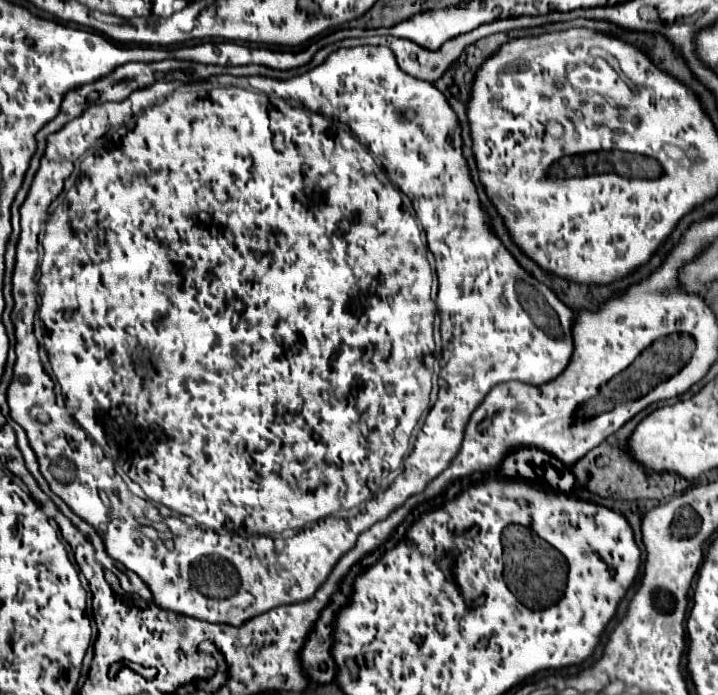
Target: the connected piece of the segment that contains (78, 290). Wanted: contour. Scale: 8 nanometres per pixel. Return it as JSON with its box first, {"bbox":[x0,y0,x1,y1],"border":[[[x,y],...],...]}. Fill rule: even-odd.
{"bbox":[7,45,573,625],"border":[[[365,45],[365,47],[353,47],[353,49],[337,49],[337,51],[333,51],[333,53],[331,53],[331,55],[329,55],[329,57],[327,57],[327,59],[325,59],[325,61],[323,61],[323,63],[321,63],[321,65],[317,65],[317,67],[313,67],[313,69],[309,69],[309,71],[305,71],[305,73],[303,73],[303,75],[295,75],[295,77],[291,77],[291,79],[287,79],[287,81],[279,81],[279,79],[269,79],[269,77],[261,77],[261,79],[259,79],[259,77],[241,77],[241,79],[237,79],[237,77],[229,77],[229,75],[223,75],[223,77],[211,77],[211,79],[209,79],[209,81],[203,81],[203,83],[193,83],[193,85],[187,85],[187,87],[195,87],[195,91],[185,91],[185,87],[181,87],[181,83],[155,83],[155,85],[151,85],[151,87],[145,87],[145,89],[137,89],[137,91],[135,91],[135,93],[131,93],[131,95],[129,95],[129,97],[127,97],[127,99],[125,99],[125,101],[121,101],[121,103],[103,103],[103,105],[91,105],[91,107],[89,107],[89,109],[87,109],[87,111],[85,111],[85,113],[83,113],[83,115],[81,115],[81,117],[77,117],[77,119],[73,119],[73,121],[69,121],[69,123],[67,123],[67,125],[65,125],[65,127],[63,127],[63,129],[61,129],[61,131],[57,131],[57,133],[53,133],[53,135],[49,135],[49,139],[47,139],[47,144],[46,144],[46,149],[45,149],[45,152],[44,152],[44,155],[43,155],[43,157],[42,157],[42,158],[41,158],[41,160],[40,160],[40,166],[39,166],[39,169],[38,169],[38,171],[37,171],[37,172],[36,172],[36,174],[35,174],[35,176],[34,176],[34,179],[33,179],[33,182],[32,182],[32,184],[31,184],[31,187],[30,187],[30,189],[29,189],[29,192],[28,192],[28,194],[27,194],[27,197],[26,197],[26,199],[25,199],[25,201],[24,201],[24,202],[23,202],[23,204],[22,204],[22,205],[21,205],[21,207],[20,207],[20,218],[21,218],[21,219],[20,219],[20,226],[21,226],[21,233],[20,233],[20,238],[19,238],[19,240],[18,240],[18,243],[17,243],[17,246],[16,246],[16,261],[15,261],[15,265],[14,265],[14,270],[13,270],[13,272],[14,272],[14,273],[13,273],[13,276],[12,276],[12,295],[13,295],[13,299],[14,299],[14,308],[13,308],[13,311],[12,311],[12,313],[11,313],[11,318],[12,318],[12,320],[13,320],[13,323],[15,323],[15,335],[17,335],[17,345],[15,345],[15,353],[17,353],[17,361],[15,361],[15,371],[13,371],[13,381],[11,381],[11,385],[9,385],[9,391],[7,391],[7,401],[9,401],[9,407],[11,407],[11,417],[13,417],[13,419],[15,419],[15,421],[17,421],[17,423],[19,423],[19,425],[21,425],[21,427],[23,427],[23,429],[25,429],[25,433],[27,433],[27,439],[29,439],[29,445],[31,445],[31,449],[33,449],[33,451],[35,451],[35,455],[37,455],[37,459],[39,459],[39,467],[41,467],[41,473],[43,473],[43,477],[45,477],[45,479],[47,479],[47,481],[49,481],[49,485],[51,485],[51,491],[53,491],[53,493],[55,493],[55,495],[59,495],[59,497],[61,497],[61,499],[63,499],[63,501],[65,501],[65,503],[67,503],[67,505],[69,505],[69,507],[71,507],[71,509],[73,509],[73,511],[75,511],[75,513],[77,513],[77,515],[79,515],[79,517],[81,517],[81,519],[85,519],[85,521],[89,521],[89,523],[91,523],[91,525],[93,525],[93,527],[95,527],[95,529],[97,529],[97,531],[99,531],[99,535],[101,535],[101,537],[103,537],[103,541],[105,541],[105,545],[107,545],[107,553],[109,553],[109,555],[111,555],[111,557],[113,557],[113,559],[115,559],[115,561],[119,561],[119,563],[123,563],[123,565],[125,565],[125,567],[127,567],[127,569],[131,569],[131,571],[135,571],[135,573],[137,573],[137,575],[139,575],[139,577],[141,577],[141,579],[143,579],[143,581],[145,581],[145,583],[147,583],[147,585],[149,585],[149,589],[151,589],[151,593],[153,593],[153,597],[155,597],[155,603],[157,603],[157,605],[159,605],[159,607],[163,607],[163,609],[171,609],[171,611],[175,611],[175,613],[183,613],[183,615],[189,615],[189,617],[197,617],[197,619],[203,619],[203,621],[211,621],[211,623],[229,623],[229,625],[243,625],[243,623],[245,623],[245,621],[249,621],[249,619],[253,619],[253,617],[257,617],[257,615],[261,615],[261,613],[265,613],[265,611],[269,611],[269,609],[273,609],[273,607],[279,607],[279,605],[291,605],[291,603],[299,603],[299,601],[307,601],[307,599],[311,599],[311,597],[313,597],[313,595],[315,595],[315,591],[317,591],[317,589],[319,589],[319,585],[323,585],[323,581],[327,581],[327,577],[329,577],[329,573],[331,573],[331,569],[333,569],[333,567],[335,567],[335,563],[337,563],[337,561],[339,561],[339,559],[341,559],[341,557],[343,557],[343,555],[345,555],[345,553],[347,553],[347,551],[349,551],[349,549],[353,549],[353,547],[355,547],[355,541],[357,541],[357,537],[359,537],[359,535],[361,535],[361,533],[363,533],[363,531],[367,531],[367,529],[369,529],[369,527],[371,527],[371,525],[375,525],[375,523],[377,523],[377,521],[383,521],[383,519],[387,519],[387,515],[391,515],[391,513],[393,513],[393,511],[395,511],[395,509],[399,509],[399,505],[403,505],[403,501],[407,501],[407,497],[411,497],[411,495],[415,495],[415,493],[421,493],[421,491],[423,491],[423,489],[425,489],[425,487],[427,487],[427,481],[433,481],[433,479],[435,479],[435,475],[439,475],[439,473],[441,473],[441,471],[443,471],[443,469],[447,469],[447,467],[449,467],[449,463],[451,463],[451,461],[453,461],[453,459],[455,459],[455,455],[457,455],[457,453],[459,453],[459,449],[461,449],[461,441],[463,441],[463,431],[465,431],[465,425],[467,425],[467,421],[469,421],[469,417],[471,417],[471,413],[473,413],[473,411],[475,411],[475,409],[477,409],[477,405],[479,405],[479,403],[481,403],[481,401],[483,401],[483,399],[485,399],[485,395],[487,395],[487,393],[489,393],[489,391],[491,391],[491,389],[493,389],[493,387],[495,387],[495,385],[497,385],[497,383],[505,383],[505,381],[521,381],[521,383],[531,383],[531,385],[543,385],[543,383],[547,383],[547,381],[551,381],[551,379],[555,379],[555,377],[557,377],[557,375],[559,375],[559,373],[563,373],[563,369],[565,369],[565,365],[567,365],[567,361],[569,361],[569,359],[571,359],[571,355],[573,355],[573,339],[571,339],[571,325],[573,325],[573,313],[571,313],[571,309],[569,309],[569,307],[567,307],[567,305],[565,305],[565,303],[563,303],[563,301],[559,301],[559,299],[557,299],[557,295],[555,295],[555,293],[553,293],[553,291],[551,291],[551,289],[549,289],[549,287],[547,287],[547,285],[543,285],[543,283],[541,283],[541,281],[537,281],[537,279],[535,279],[535,277],[533,277],[533,275],[531,275],[531,273],[529,273],[529,271],[525,271],[525,269],[523,269],[523,267],[521,267],[521,265],[519,265],[519,263],[517,263],[517,259],[515,259],[515,257],[513,257],[513,255],[511,255],[511,253],[509,253],[509,251],[507,251],[507,247],[505,247],[505,245],[503,245],[503,243],[501,243],[501,241],[499,241],[499,237],[497,237],[497,235],[495,235],[495,233],[493,233],[493,227],[491,227],[491,219],[489,219],[489,213],[487,213],[487,211],[485,211],[485,209],[483,209],[483,205],[481,205],[481,201],[479,201],[479,195],[477,195],[477,189],[475,189],[475,183],[473,183],[473,181],[471,181],[471,173],[469,173],[469,167],[467,167],[467,161],[465,161],[465,157],[463,157],[463,137],[461,137],[461,125],[459,125],[459,119],[457,119],[457,115],[455,115],[455,111],[453,111],[453,109],[451,109],[451,105],[449,105],[449,101],[447,101],[447,99],[445,99],[445,95],[443,95],[443,93],[441,93],[441,91],[439,91],[439,89],[437,89],[437,87],[435,87],[435,85],[433,85],[433,83],[429,83],[429,81],[421,81],[421,79],[415,79],[415,77],[411,77],[411,75],[407,75],[407,73],[405,73],[405,71],[401,71],[401,69],[399,69],[399,65],[397,65],[397,61],[395,61],[395,55],[393,55],[393,53],[391,53],[391,49],[387,49],[387,47],[373,47],[373,45]],[[371,153],[375,153],[375,155],[377,155],[377,157],[379,157],[379,161],[381,161],[381,165],[383,165],[383,167],[381,167],[381,165],[377,165],[377,163],[375,163],[375,159],[373,159],[373,157],[371,157]],[[75,169],[77,169],[77,177],[75,177],[75,183],[73,183],[73,187],[71,187],[71,189],[69,189],[69,191],[67,191],[67,197],[65,197],[65,199],[63,199],[63,203],[59,203],[59,205],[57,205],[57,207],[55,207],[55,211],[51,211],[51,213],[49,213],[49,214],[48,214],[48,209],[49,209],[49,206],[50,206],[50,205],[51,205],[51,202],[53,202],[53,201],[54,201],[54,200],[55,200],[55,199],[57,199],[57,198],[58,198],[58,196],[59,196],[59,195],[60,195],[60,194],[61,194],[61,193],[62,193],[62,192],[63,192],[63,190],[64,190],[64,181],[65,181],[65,177],[69,177],[69,175],[73,175],[73,171],[75,171]],[[399,191],[401,191],[401,193],[405,193],[405,195],[407,195],[407,197],[409,197],[409,199],[411,199],[411,203],[413,203],[413,209],[415,209],[415,217],[416,217],[416,220],[417,220],[417,221],[418,221],[418,223],[419,223],[419,224],[420,224],[420,225],[422,225],[422,227],[423,227],[423,229],[424,229],[424,232],[425,232],[425,237],[427,237],[427,247],[428,247],[428,250],[429,250],[429,251],[430,251],[430,252],[431,252],[431,253],[432,253],[432,254],[433,254],[433,259],[435,259],[435,262],[429,262],[429,261],[427,261],[427,249],[425,249],[425,243],[423,243],[423,241],[421,241],[421,233],[419,233],[419,227],[417,227],[417,221],[415,221],[415,217],[413,217],[413,213],[411,213],[411,209],[409,209],[409,207],[405,207],[405,203],[403,203],[403,197],[401,197],[401,193],[399,193]],[[44,224],[45,224],[45,237],[43,237],[43,241],[41,241],[41,243],[43,243],[43,261],[41,261],[41,265],[39,265],[39,295],[41,295],[41,307],[39,307],[39,304],[38,304],[38,300],[37,300],[37,299],[38,299],[38,293],[37,293],[37,291],[38,291],[38,284],[37,284],[37,282],[36,282],[36,280],[35,280],[35,275],[36,275],[36,271],[37,271],[37,268],[38,268],[38,264],[39,264],[39,261],[40,261],[40,255],[39,255],[39,250],[38,250],[38,248],[39,248],[39,246],[40,246],[40,243],[39,243],[39,234],[40,234],[40,232],[41,232],[41,230],[42,230],[42,229],[43,229],[43,226],[44,226]],[[429,264],[430,264],[430,266],[431,266],[431,267],[435,267],[435,273],[436,273],[436,274],[437,274],[437,279],[439,279],[439,293],[437,293],[437,311],[439,311],[439,317],[441,317],[441,337],[443,337],[443,353],[440,353],[440,354],[441,354],[441,356],[440,356],[440,372],[439,372],[439,381],[438,381],[438,382],[439,382],[439,393],[438,393],[438,399],[437,399],[437,403],[435,403],[435,404],[434,404],[434,405],[433,405],[433,406],[432,406],[432,407],[431,407],[431,408],[430,408],[430,409],[429,409],[429,411],[428,411],[428,413],[427,413],[427,416],[426,416],[426,418],[425,418],[425,421],[423,421],[423,427],[421,427],[421,433],[419,433],[419,435],[417,435],[417,439],[415,439],[415,445],[413,445],[413,449],[411,449],[411,455],[409,455],[409,457],[407,457],[407,461],[405,461],[405,459],[403,459],[403,457],[405,457],[405,453],[407,453],[407,451],[409,451],[409,439],[411,439],[411,431],[413,431],[413,429],[415,429],[415,425],[417,425],[417,421],[419,421],[419,419],[421,419],[421,415],[423,415],[423,407],[427,407],[427,401],[429,401],[429,393],[431,393],[431,377],[433,377],[433,373],[435,373],[435,341],[433,341],[433,321],[435,321],[435,303],[433,303],[433,299],[431,299],[431,281],[433,281],[433,277],[431,277],[431,267],[429,267]],[[235,299],[239,299],[239,301],[241,301],[241,303],[243,303],[243,313],[237,313],[237,311],[235,311],[235,305],[233,305],[233,303],[235,303]],[[38,307],[39,307],[39,317],[41,317],[41,321],[43,321],[43,325],[45,325],[45,333],[47,333],[47,335],[45,335],[45,349],[47,349],[47,355],[49,355],[49,361],[51,361],[51,367],[53,367],[53,373],[55,373],[55,377],[57,377],[57,383],[59,383],[59,387],[61,387],[61,395],[63,395],[63,397],[65,397],[65,403],[67,403],[67,405],[71,405],[71,407],[73,407],[73,415],[71,415],[71,413],[67,413],[67,405],[65,405],[65,407],[59,407],[59,405],[57,405],[57,399],[55,399],[55,383],[53,383],[53,379],[51,379],[51,377],[49,377],[49,375],[47,375],[47,371],[45,371],[45,369],[43,369],[43,363],[41,363],[41,359],[40,359],[40,356],[39,356],[39,347],[40,347],[40,346],[39,346],[39,344],[38,344],[38,341],[37,341],[37,339],[36,339],[36,338],[35,338],[35,335],[34,335],[34,317],[35,317],[35,314],[36,314],[36,312],[37,312],[37,310],[38,310]],[[115,463],[117,463],[117,467],[119,467],[119,469],[122,469],[122,470],[119,470],[119,471],[120,471],[120,472],[121,472],[121,473],[122,473],[122,474],[124,474],[124,476],[126,476],[126,477],[122,477],[122,479],[121,479],[121,475],[119,475],[119,473],[115,473]],[[127,486],[128,486],[128,488],[129,488],[129,490],[130,490],[130,491],[131,491],[131,492],[132,492],[132,493],[133,493],[133,494],[136,494],[136,495],[138,495],[138,496],[140,496],[140,497],[141,497],[141,496],[142,496],[142,495],[141,495],[141,494],[142,494],[142,491],[145,491],[145,496],[146,496],[146,498],[149,498],[149,499],[153,499],[153,501],[157,501],[157,503],[158,503],[158,504],[159,504],[159,510],[160,510],[160,513],[161,513],[161,515],[162,515],[162,516],[163,516],[163,517],[164,517],[164,518],[166,518],[166,517],[169,517],[169,516],[178,516],[178,517],[179,517],[179,518],[180,518],[180,519],[181,519],[181,520],[182,520],[182,522],[184,522],[184,524],[186,524],[186,525],[185,525],[185,529],[183,529],[183,533],[185,533],[185,531],[187,531],[187,529],[191,529],[191,531],[189,531],[189,533],[187,533],[187,535],[177,535],[177,537],[175,537],[175,534],[178,534],[178,532],[171,532],[171,533],[172,533],[172,535],[173,535],[173,540],[174,540],[174,545],[173,545],[173,549],[167,549],[167,547],[165,547],[165,545],[163,545],[163,541],[161,541],[161,539],[157,539],[157,541],[151,541],[151,539],[147,539],[147,537],[141,537],[141,535],[139,535],[139,533],[127,533]]]}

